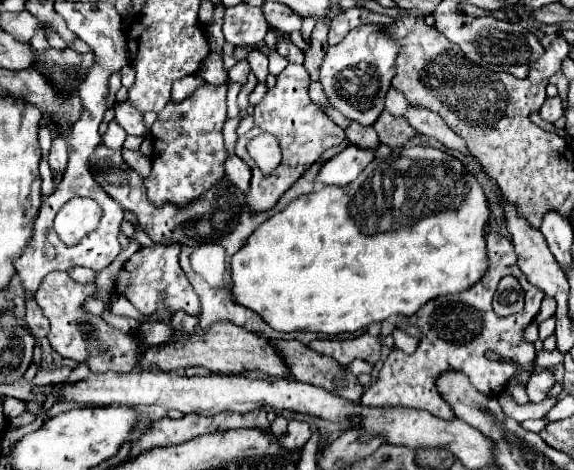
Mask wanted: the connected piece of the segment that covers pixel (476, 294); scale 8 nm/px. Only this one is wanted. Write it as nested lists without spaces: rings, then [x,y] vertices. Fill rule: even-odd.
[[[489,231],[485,235],[487,241],[487,259],[489,267],[487,273],[469,289],[461,293],[451,293],[443,295],[437,299],[431,299],[417,311],[417,315],[411,317],[399,317],[397,319],[397,329],[417,335],[419,337],[419,349],[413,355],[401,353],[399,349],[391,351],[383,363],[383,369],[377,377],[377,381],[365,389],[361,403],[371,405],[371,407],[391,407],[391,405],[401,405],[401,407],[413,407],[413,409],[423,409],[429,411],[431,415],[437,415],[441,419],[453,419],[453,411],[449,405],[445,405],[443,397],[437,391],[437,377],[443,371],[455,369],[465,373],[471,383],[485,395],[489,397],[499,397],[509,379],[515,373],[515,365],[521,365],[529,369],[535,359],[535,347],[523,337],[525,327],[537,317],[541,301],[543,301],[543,291],[527,281],[527,277],[521,273],[517,267],[517,255],[513,251],[513,243],[499,235],[497,231]],[[513,275],[519,279],[525,279],[525,309],[509,315],[509,317],[499,317],[493,313],[491,307],[491,297],[497,289],[497,283],[505,277]],[[493,349],[499,355],[511,359],[511,363],[499,363],[499,361],[489,361],[485,357],[485,351]]]

